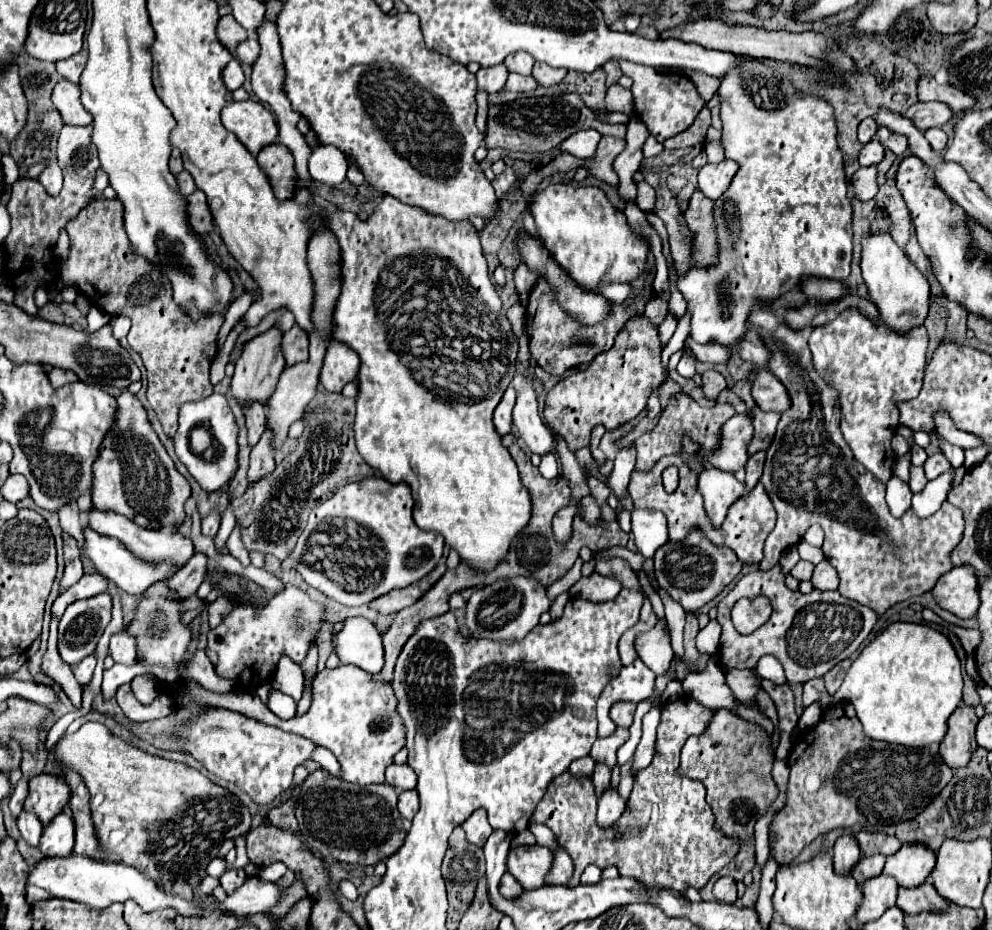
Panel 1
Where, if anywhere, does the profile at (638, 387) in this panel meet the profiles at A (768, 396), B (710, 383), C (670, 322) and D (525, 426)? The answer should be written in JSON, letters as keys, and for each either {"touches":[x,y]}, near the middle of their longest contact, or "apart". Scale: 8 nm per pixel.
{"A":"apart","B":"apart","C":{"touches":[659,339]},"D":{"touches":[544,422]}}

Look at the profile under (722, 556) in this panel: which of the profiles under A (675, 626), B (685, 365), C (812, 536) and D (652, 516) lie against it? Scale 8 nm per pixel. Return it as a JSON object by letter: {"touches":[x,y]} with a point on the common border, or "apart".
{"A":{"touches":[675,600]},"B":"apart","C":"apart","D":{"touches":[659,547]}}

